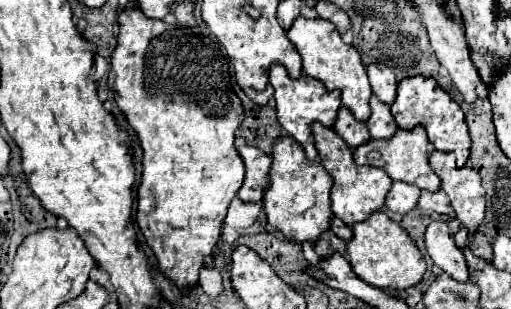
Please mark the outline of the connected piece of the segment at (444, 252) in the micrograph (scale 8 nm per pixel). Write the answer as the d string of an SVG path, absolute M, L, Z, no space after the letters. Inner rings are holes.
M442 220L430 222L430 226L424 232L424 242L426 242L426 250L432 258L432 262L440 270L444 270L446 274L450 274L452 278L456 278L460 282L468 280L466 260L462 256L462 250L454 244L452 236L448 234L446 222L442 222Z

